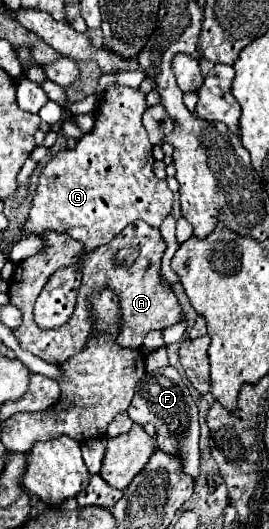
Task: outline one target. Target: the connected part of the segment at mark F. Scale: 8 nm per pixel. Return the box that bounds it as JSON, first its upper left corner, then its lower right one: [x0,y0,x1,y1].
[127,366,199,480]

